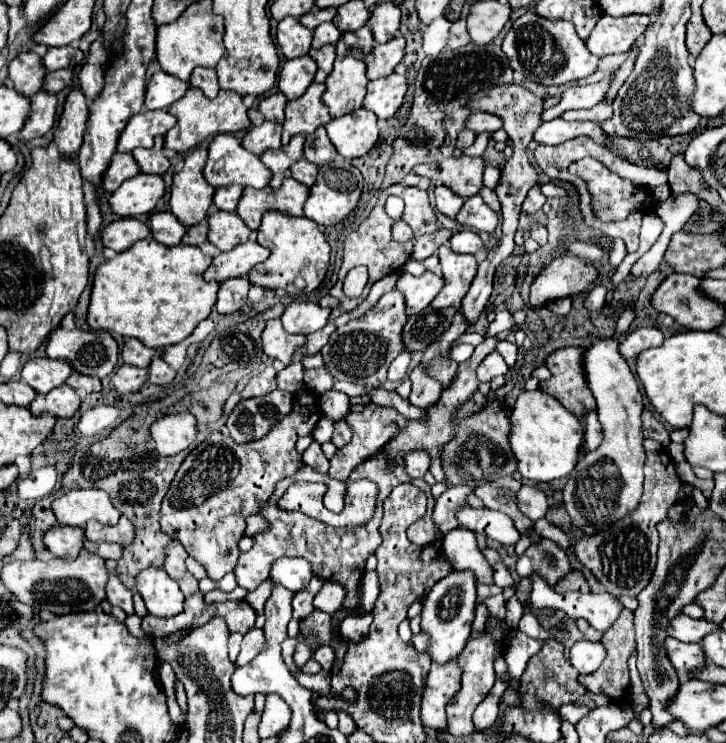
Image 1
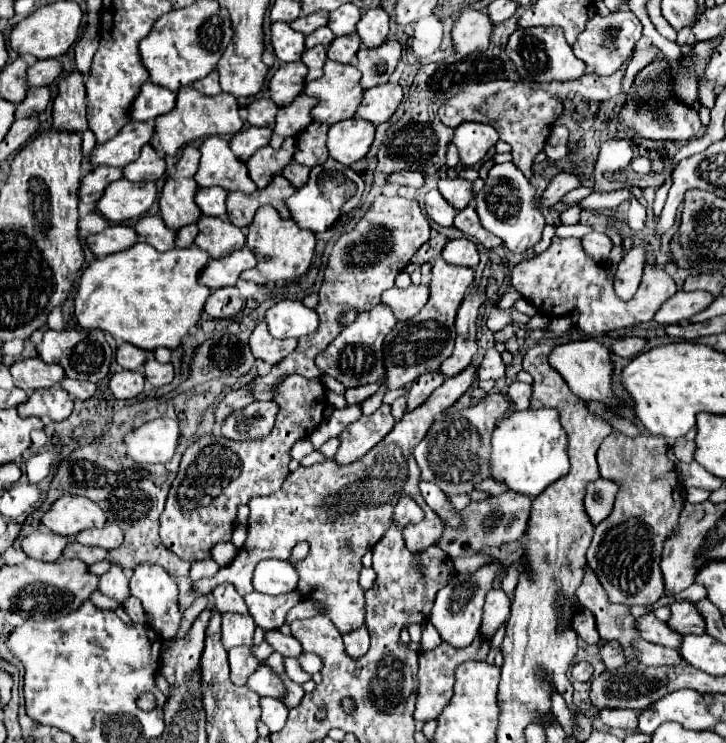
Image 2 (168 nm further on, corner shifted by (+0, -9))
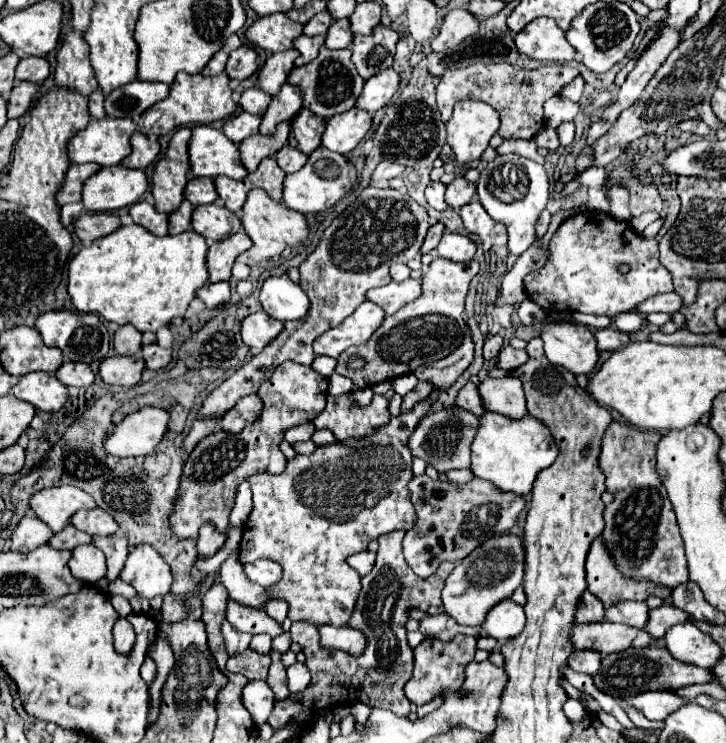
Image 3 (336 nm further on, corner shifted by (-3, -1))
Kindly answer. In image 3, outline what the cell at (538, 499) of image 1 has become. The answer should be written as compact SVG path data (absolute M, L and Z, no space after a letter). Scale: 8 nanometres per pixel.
M422 474L408 482L408 490L416 508L416 524L406 532L404 558L420 578L432 576L440 562L458 562L490 536L508 532L526 506L524 498L518 494L500 494L500 490L482 478L458 484L432 480Z

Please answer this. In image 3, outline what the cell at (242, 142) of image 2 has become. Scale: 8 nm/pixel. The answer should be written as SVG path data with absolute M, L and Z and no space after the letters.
M238 112L234 116L230 116L224 126L222 126L222 132L234 142L242 142L244 138L252 136L252 134L258 134L258 126L260 126L260 116L254 116L254 114L248 114L248 112Z

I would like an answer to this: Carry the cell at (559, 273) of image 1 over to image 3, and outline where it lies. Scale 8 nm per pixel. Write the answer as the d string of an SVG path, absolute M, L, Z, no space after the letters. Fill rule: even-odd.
M578 212L564 220L556 234L550 240L550 258L544 268L530 272L524 278L526 296L536 302L542 310L548 312L548 308L572 308L570 312L582 312L582 314L596 314L596 316L608 316L614 318L622 312L632 312L640 302L644 302L650 296L672 292L672 274L660 264L658 258L658 242L654 238L642 238L630 222L620 222L604 212ZM618 264L628 264L630 272L620 274Z

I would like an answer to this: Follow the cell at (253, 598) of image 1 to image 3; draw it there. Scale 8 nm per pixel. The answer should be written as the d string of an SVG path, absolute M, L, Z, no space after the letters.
M232 556L220 568L220 582L228 588L230 598L236 600L238 604L258 608L264 602L268 602L266 590L262 586L256 586L254 582L250 582L246 578L246 574L242 572L242 564L232 562Z

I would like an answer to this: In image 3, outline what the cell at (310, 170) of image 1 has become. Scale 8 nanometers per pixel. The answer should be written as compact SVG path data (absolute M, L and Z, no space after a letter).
M286 144L282 150L278 150L278 152L276 152L278 166L280 166L286 174L292 174L292 172L300 170L300 168L304 166L306 158L308 158L308 156L306 156L304 152L300 152L300 150L296 150L296 148L288 146L288 144Z

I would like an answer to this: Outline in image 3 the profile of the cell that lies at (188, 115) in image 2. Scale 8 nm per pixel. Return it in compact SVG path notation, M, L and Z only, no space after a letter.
M180 72L176 76L174 84L170 86L170 94L150 108L150 110L162 112L162 116L156 120L156 124L150 128L150 132L162 136L184 124L212 124L216 120L230 116L236 110L236 104L232 100L232 90L230 90L228 82L230 82L230 78L224 72L216 74L216 76Z

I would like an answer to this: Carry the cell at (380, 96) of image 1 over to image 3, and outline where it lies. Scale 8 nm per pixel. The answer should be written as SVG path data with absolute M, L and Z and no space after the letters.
M388 68L388 70L382 70L382 72L370 76L364 82L364 90L362 90L356 106L370 114L378 112L396 94L398 84L400 84L400 76L394 68Z

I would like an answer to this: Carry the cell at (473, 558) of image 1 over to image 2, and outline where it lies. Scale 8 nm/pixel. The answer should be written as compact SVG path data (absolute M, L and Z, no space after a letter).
M499 590L499 594L487 594L487 602L483 606L483 626L481 626L481 634L485 638L493 636L495 630L509 618L509 598L503 590Z

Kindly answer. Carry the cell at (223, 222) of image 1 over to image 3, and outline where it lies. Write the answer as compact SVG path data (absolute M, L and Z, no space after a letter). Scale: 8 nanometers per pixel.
M216 202L196 206L192 212L192 228L202 234L208 242L216 242L220 238L236 234L240 226L240 218Z

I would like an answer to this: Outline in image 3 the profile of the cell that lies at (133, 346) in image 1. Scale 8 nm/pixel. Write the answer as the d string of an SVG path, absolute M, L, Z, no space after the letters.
M120 326L114 332L114 350L120 356L136 354L142 348L142 334L134 326Z

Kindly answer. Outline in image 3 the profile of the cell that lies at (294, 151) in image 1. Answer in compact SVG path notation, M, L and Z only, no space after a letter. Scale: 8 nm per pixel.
M280 122L276 126L276 132L272 136L262 136L262 134L254 134L250 138L244 138L240 144L238 144L238 150L240 150L240 160L244 164L244 168L248 172L256 170L256 166L276 154L286 142L288 142L288 132L290 132L290 124L288 122Z

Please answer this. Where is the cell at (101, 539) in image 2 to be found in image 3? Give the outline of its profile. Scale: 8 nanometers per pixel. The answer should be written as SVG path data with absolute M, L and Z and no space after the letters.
M92 508L92 510L78 510L72 518L70 524L76 526L78 530L86 532L86 534L100 534L100 536L108 536L108 534L116 534L118 532L118 524L116 520L104 512L102 508Z

